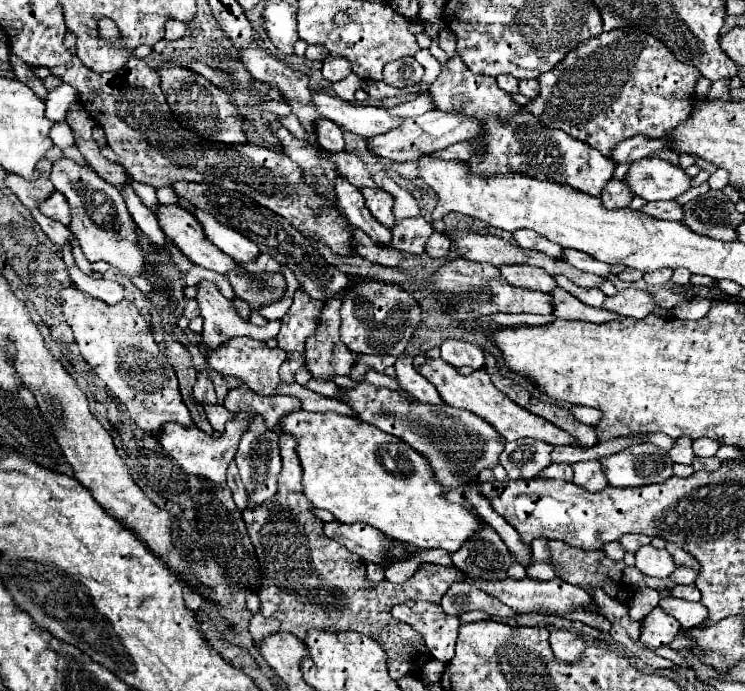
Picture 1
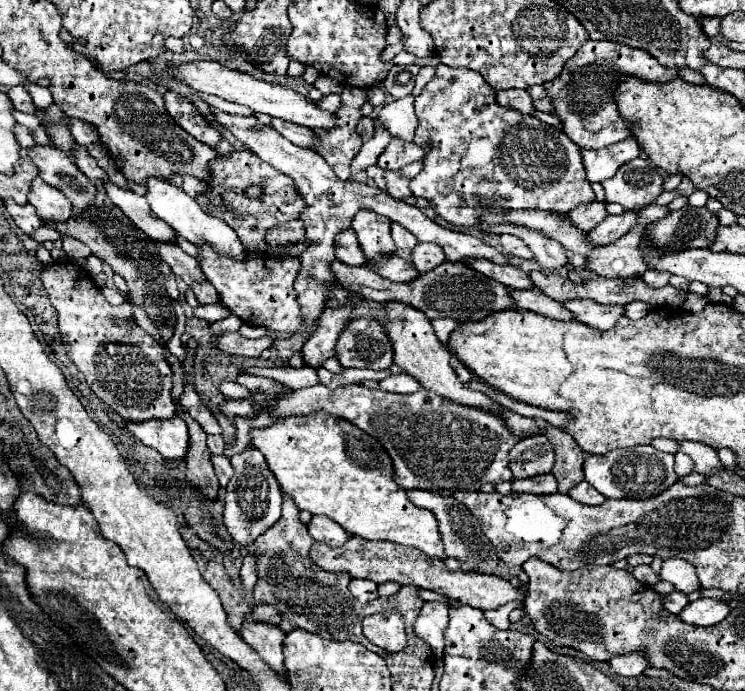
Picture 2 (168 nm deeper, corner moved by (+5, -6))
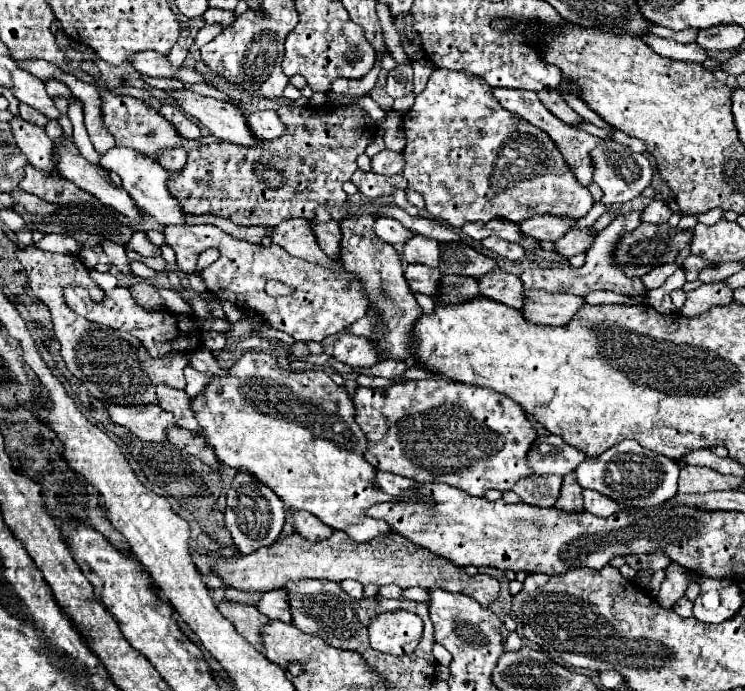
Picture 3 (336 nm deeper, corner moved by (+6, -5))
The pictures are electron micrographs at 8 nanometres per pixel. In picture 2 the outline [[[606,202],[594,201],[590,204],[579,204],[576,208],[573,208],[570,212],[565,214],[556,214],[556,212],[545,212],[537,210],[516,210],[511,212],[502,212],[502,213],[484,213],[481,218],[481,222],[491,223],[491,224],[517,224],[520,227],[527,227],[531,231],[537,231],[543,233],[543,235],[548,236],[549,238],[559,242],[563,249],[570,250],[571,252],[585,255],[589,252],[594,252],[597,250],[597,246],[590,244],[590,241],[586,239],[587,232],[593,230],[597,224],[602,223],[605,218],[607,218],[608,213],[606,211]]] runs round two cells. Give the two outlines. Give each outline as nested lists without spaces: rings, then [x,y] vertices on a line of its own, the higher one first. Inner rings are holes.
[[[594,201],[590,204],[579,204],[570,212],[566,212],[562,216],[570,220],[575,227],[583,232],[593,230],[597,224],[602,223],[607,218],[606,202]]]
[[[516,210],[502,213],[484,213],[481,222],[491,224],[517,224],[527,227],[531,231],[543,233],[543,235],[559,242],[563,249],[585,255],[597,250],[597,246],[590,244],[586,239],[587,232],[579,230],[570,220],[565,219],[562,214],[556,212],[545,212],[537,210]]]

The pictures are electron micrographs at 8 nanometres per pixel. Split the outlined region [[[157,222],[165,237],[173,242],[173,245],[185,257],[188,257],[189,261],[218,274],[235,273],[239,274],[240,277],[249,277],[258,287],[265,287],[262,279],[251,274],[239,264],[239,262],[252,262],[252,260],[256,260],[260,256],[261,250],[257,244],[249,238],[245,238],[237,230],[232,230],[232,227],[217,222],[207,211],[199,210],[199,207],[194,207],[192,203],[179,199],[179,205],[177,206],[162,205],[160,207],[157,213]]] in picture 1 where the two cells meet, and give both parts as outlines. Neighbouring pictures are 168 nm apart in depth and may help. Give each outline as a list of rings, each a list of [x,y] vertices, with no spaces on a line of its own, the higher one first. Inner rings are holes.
[[[179,199],[179,206],[187,210],[188,213],[194,214],[197,221],[200,221],[203,226],[205,237],[209,242],[218,246],[222,252],[228,254],[228,257],[232,257],[237,263],[252,262],[260,256],[261,250],[254,241],[245,238],[237,230],[232,230],[232,227],[217,222],[207,211],[199,210],[199,207],[194,207],[192,203],[183,199]]]
[[[162,205],[157,213],[157,222],[161,230],[163,230],[165,237],[173,242],[173,245],[175,245],[185,257],[188,257],[189,261],[192,261],[202,268],[217,272],[218,274],[227,275],[228,273],[235,273],[239,274],[240,277],[249,277],[258,287],[265,287],[265,283],[263,283],[262,279],[248,272],[246,268],[240,266],[232,257],[228,257],[228,254],[222,252],[218,246],[212,245],[212,242],[209,242],[208,238],[205,237],[200,221],[197,221],[194,214],[188,213],[187,210],[181,208],[181,206]]]

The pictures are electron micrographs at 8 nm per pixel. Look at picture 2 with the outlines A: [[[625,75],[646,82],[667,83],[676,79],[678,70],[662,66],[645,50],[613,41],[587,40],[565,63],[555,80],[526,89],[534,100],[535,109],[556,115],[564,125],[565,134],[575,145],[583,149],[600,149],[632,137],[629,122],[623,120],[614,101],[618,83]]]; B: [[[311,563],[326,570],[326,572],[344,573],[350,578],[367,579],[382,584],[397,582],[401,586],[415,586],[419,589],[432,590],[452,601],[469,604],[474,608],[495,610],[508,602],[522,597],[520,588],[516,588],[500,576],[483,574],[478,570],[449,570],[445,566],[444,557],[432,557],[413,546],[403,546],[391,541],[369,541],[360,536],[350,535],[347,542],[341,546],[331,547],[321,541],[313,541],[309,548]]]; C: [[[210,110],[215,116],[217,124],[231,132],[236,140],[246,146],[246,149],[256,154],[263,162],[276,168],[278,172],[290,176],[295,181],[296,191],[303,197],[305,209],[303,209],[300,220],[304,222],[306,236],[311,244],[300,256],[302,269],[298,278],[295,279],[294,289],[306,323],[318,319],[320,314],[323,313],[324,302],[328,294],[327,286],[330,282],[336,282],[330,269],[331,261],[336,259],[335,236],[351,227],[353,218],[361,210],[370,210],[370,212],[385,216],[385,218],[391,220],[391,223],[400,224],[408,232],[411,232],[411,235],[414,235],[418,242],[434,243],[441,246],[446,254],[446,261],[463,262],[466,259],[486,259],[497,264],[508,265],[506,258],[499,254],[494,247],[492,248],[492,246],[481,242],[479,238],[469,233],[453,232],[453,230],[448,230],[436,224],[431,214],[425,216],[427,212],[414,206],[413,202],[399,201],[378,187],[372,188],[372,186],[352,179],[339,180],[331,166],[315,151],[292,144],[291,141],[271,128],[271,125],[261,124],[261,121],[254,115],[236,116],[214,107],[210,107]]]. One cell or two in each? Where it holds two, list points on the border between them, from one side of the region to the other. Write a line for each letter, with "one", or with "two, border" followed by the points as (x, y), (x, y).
A: two, border (544, 85), (544, 90), (554, 107), (554, 113)
B: one
C: one

